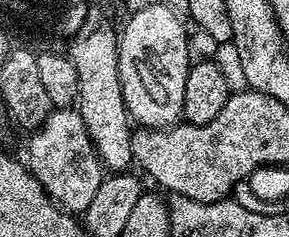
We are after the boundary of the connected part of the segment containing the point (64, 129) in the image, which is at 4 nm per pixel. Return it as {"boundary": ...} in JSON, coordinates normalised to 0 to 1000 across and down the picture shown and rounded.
{"boundary":[[[260,451],[183,464],[107,574],[90,671],[97,722],[159,802],[173,840],[221,890],[287,903],[325,840],[339,785],[353,785],[367,713],[339,667],[298,515],[284,515],[273,468]]]}

